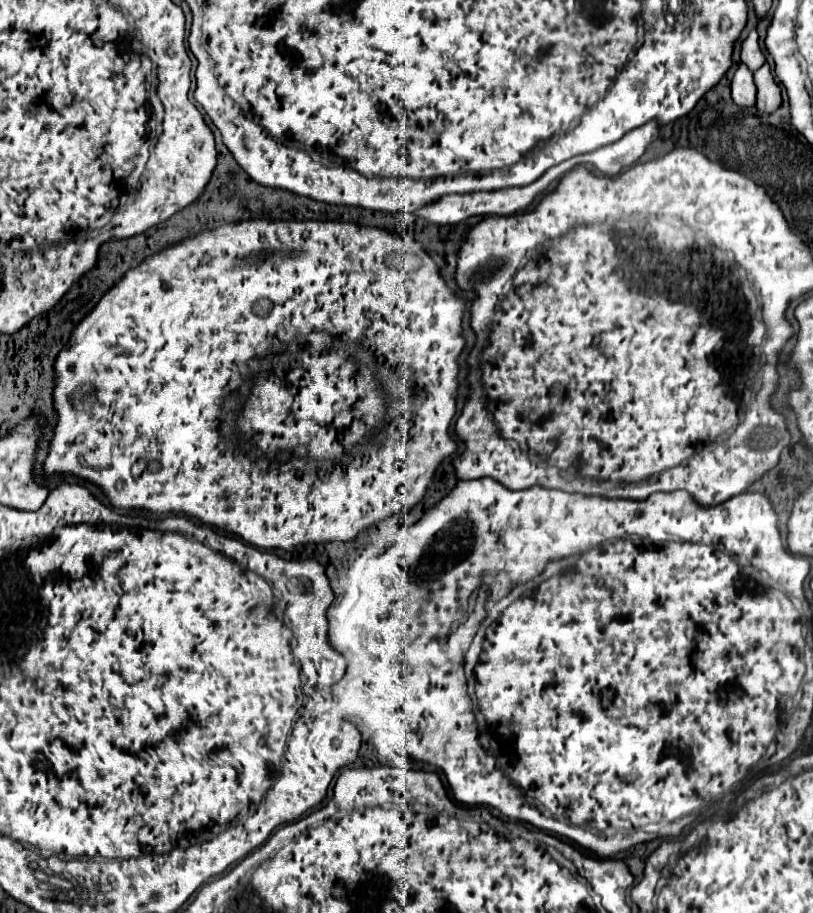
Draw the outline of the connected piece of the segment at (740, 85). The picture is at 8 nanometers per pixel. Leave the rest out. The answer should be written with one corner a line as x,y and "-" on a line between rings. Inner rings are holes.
740,64
734,72
734,78
730,82
732,88
732,100
740,106
754,106
756,102
756,86
752,80
752,72
748,70
748,66

